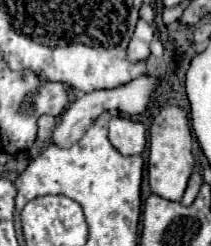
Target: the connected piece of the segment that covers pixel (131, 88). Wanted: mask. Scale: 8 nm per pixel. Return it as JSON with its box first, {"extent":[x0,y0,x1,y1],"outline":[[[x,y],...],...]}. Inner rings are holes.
{"extent":[51,76,157,148],"outline":[[[141,76],[141,78],[135,78],[133,82],[121,86],[121,88],[113,88],[113,90],[93,90],[89,94],[83,94],[81,98],[77,98],[69,108],[65,108],[63,116],[59,118],[55,130],[53,130],[53,136],[51,136],[51,142],[59,148],[69,148],[73,146],[75,142],[81,140],[81,136],[89,130],[89,126],[97,120],[97,116],[105,110],[119,110],[121,114],[129,114],[129,116],[137,116],[141,114],[145,108],[147,108],[147,100],[149,100],[149,94],[153,92],[157,80],[153,76]]]}

